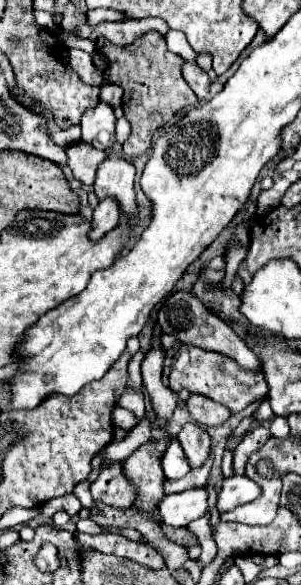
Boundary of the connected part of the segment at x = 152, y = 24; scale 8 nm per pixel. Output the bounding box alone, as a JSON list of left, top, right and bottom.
[77,19,169,45]

